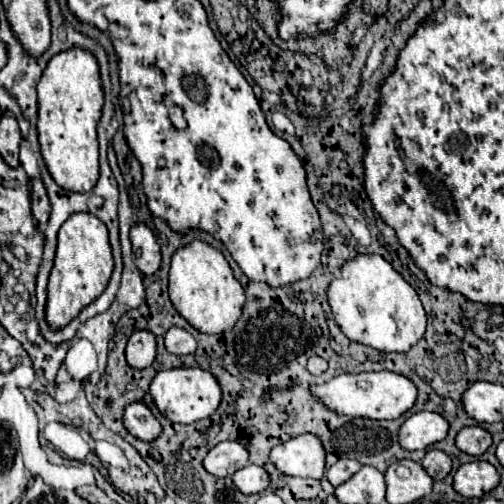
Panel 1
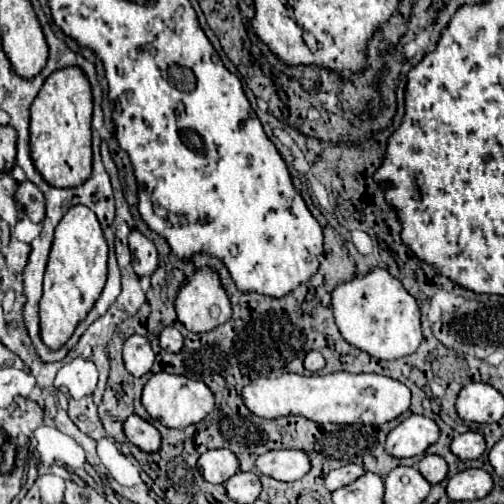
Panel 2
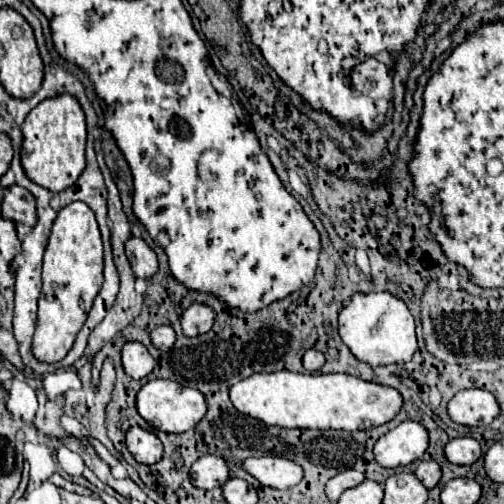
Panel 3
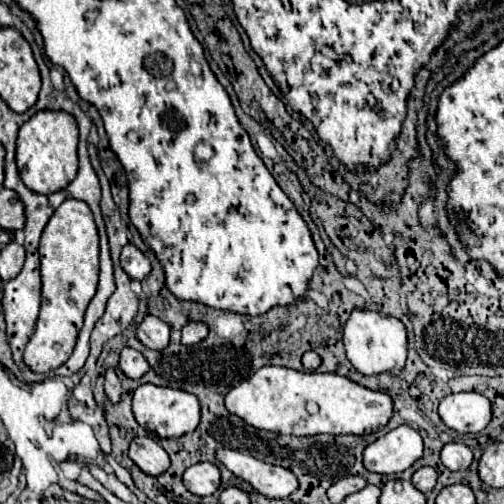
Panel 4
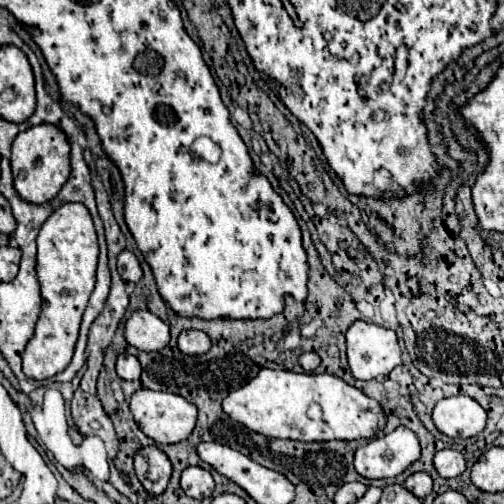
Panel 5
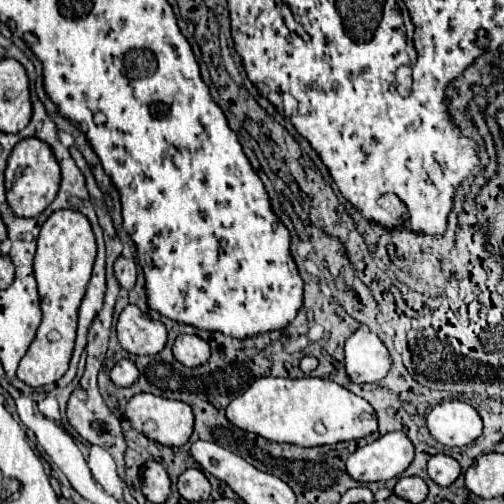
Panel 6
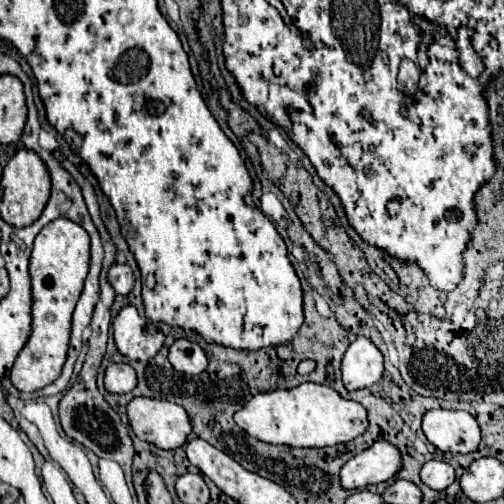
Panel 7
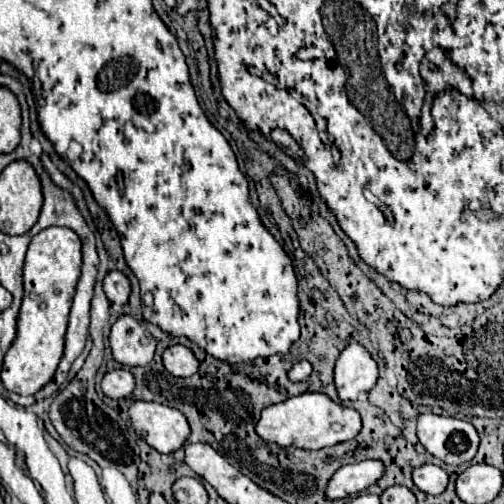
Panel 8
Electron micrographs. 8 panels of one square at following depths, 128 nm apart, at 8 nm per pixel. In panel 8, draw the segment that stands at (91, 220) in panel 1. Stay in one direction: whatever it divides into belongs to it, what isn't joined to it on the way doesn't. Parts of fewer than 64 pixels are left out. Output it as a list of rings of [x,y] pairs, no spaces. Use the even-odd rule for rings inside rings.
[[[50,226],[38,232],[26,252],[24,264],[24,300],[18,316],[18,336],[4,356],[2,382],[6,390],[16,394],[36,394],[52,380],[62,354],[68,314],[76,284],[82,272],[82,240],[70,228]]]

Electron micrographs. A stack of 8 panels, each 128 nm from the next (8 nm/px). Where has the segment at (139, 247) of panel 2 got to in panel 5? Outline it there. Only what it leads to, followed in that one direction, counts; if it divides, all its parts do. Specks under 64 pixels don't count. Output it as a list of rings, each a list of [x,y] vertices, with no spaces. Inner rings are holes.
[[[124,250],[118,256],[118,272],[126,282],[138,282],[142,278],[142,268],[134,252]]]

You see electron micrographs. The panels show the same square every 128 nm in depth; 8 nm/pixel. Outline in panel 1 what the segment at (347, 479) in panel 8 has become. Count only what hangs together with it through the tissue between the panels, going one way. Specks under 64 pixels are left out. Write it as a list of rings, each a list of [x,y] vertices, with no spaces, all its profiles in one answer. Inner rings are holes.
[[[418,412],[406,418],[400,428],[400,446],[406,450],[422,450],[446,438],[450,424],[438,412]]]

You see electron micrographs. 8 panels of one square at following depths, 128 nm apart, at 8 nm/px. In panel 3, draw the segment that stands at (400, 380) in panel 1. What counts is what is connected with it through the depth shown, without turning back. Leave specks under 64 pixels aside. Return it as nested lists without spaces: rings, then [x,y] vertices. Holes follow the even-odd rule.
[[[288,370],[252,374],[230,388],[234,408],[270,426],[318,430],[366,430],[390,422],[402,408],[402,394],[384,384],[350,374],[296,374]]]

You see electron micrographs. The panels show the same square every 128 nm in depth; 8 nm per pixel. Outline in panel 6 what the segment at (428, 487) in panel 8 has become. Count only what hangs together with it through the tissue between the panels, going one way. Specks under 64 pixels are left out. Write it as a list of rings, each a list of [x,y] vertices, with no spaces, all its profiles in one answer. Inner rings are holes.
[[[436,454],[428,460],[428,474],[438,486],[450,486],[462,474],[462,468],[452,456]]]

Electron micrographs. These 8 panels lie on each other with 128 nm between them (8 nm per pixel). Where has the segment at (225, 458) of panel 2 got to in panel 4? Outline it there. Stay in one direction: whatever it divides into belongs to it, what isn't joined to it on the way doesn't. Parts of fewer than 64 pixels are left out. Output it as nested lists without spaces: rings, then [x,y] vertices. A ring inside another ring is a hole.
[[[200,462],[184,472],[184,486],[196,496],[210,496],[220,486],[220,470],[212,462]]]

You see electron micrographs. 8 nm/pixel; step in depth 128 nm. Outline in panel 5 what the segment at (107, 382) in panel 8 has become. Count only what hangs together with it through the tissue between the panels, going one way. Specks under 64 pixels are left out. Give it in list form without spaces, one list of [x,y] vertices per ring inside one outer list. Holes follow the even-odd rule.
[[[120,354],[118,362],[116,362],[116,370],[122,380],[138,380],[142,374],[138,358],[132,354]]]

